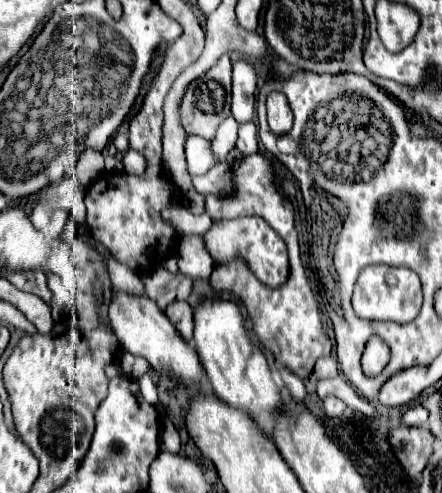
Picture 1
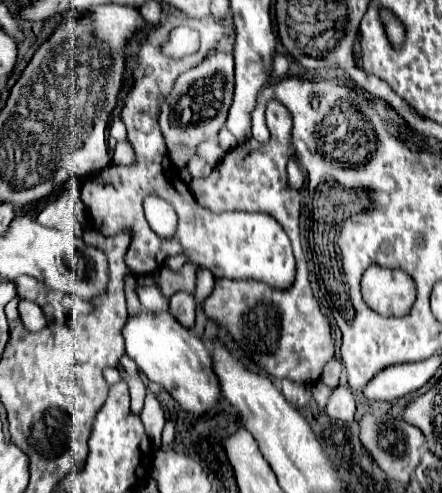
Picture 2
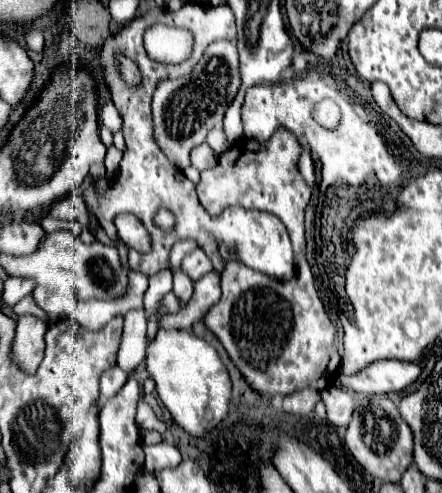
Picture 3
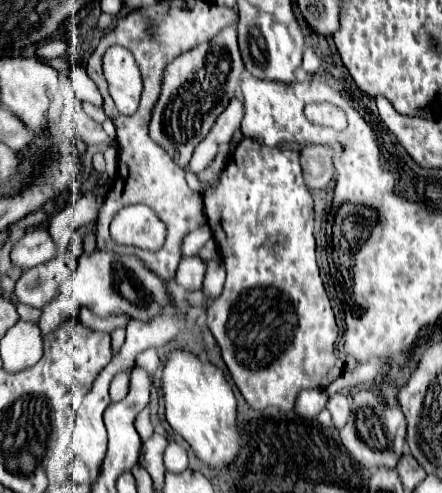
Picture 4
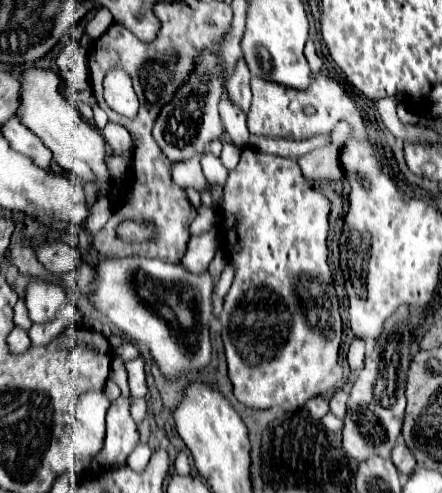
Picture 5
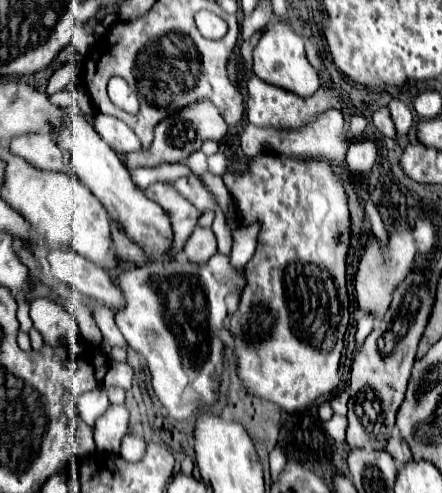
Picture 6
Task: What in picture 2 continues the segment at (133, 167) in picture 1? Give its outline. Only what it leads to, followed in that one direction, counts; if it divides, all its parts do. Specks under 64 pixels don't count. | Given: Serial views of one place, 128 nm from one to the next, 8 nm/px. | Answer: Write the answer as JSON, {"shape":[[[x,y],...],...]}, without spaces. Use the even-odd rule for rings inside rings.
{"shape":[[[118,142],[112,160],[114,160],[114,164],[120,164],[120,166],[130,166],[130,164],[134,164],[134,162],[136,162],[134,148],[132,148],[128,142]]]}

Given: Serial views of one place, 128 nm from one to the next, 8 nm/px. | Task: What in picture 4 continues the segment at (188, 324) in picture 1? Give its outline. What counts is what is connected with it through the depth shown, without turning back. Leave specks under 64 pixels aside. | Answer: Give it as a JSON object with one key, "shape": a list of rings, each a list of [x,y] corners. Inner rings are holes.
{"shape":[[[198,256],[184,258],[180,260],[180,266],[176,270],[176,284],[182,286],[184,290],[200,290],[204,272],[206,272],[206,264]]]}

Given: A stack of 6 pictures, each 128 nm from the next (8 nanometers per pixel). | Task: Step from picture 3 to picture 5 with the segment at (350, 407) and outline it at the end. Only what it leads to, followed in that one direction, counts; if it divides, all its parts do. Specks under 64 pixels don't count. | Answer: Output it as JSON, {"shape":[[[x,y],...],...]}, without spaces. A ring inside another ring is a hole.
{"shape":[[[336,390],[330,398],[330,410],[338,416],[338,418],[344,418],[346,416],[346,402],[348,402],[348,394],[342,392],[342,390]]]}

